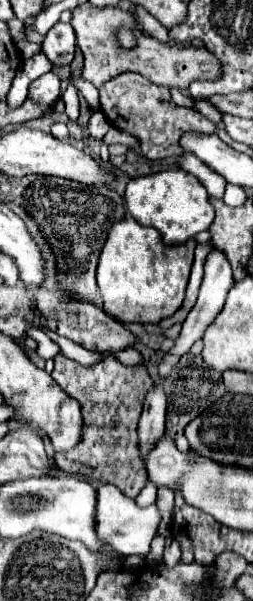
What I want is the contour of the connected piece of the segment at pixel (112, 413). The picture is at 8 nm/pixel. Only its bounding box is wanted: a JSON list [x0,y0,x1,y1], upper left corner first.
[52,354,154,498]

